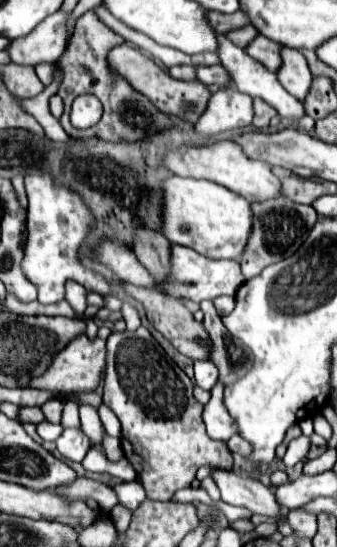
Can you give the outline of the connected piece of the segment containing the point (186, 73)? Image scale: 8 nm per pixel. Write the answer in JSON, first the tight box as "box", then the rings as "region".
{"box":[169,64,195,80],"region":[[[177,64],[177,66],[169,66],[169,74],[177,80],[195,80],[195,68],[187,66],[187,64]]]}

